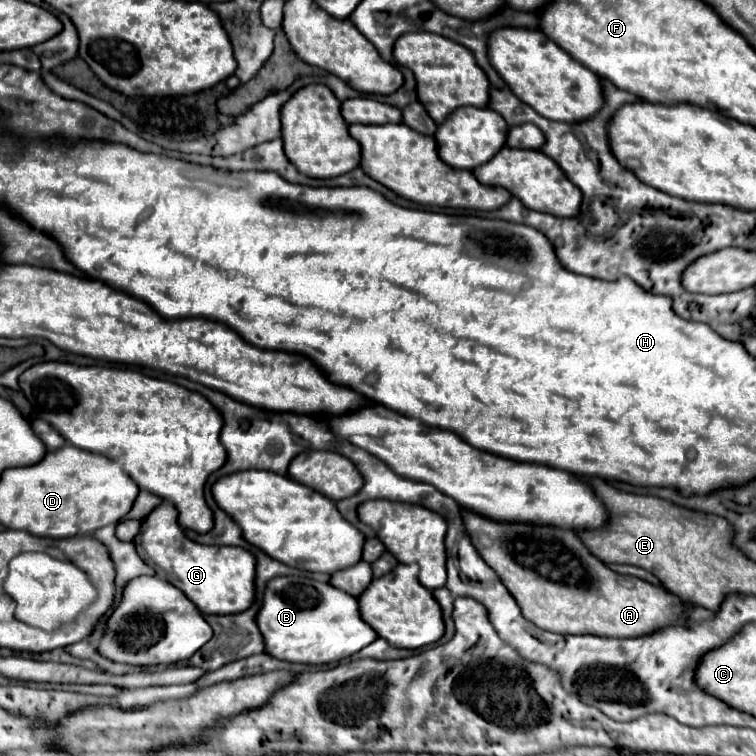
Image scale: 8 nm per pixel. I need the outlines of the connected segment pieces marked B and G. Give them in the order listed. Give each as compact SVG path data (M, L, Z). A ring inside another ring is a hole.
M279 576L269 580L263 608L257 614L257 626L271 656L299 664L337 662L379 638L363 620L355 596L305 576Z
M165 500L143 520L137 544L145 550L149 564L153 564L165 580L177 586L201 612L243 612L253 604L253 554L239 546L205 546L189 540L177 522L177 508L171 502Z

